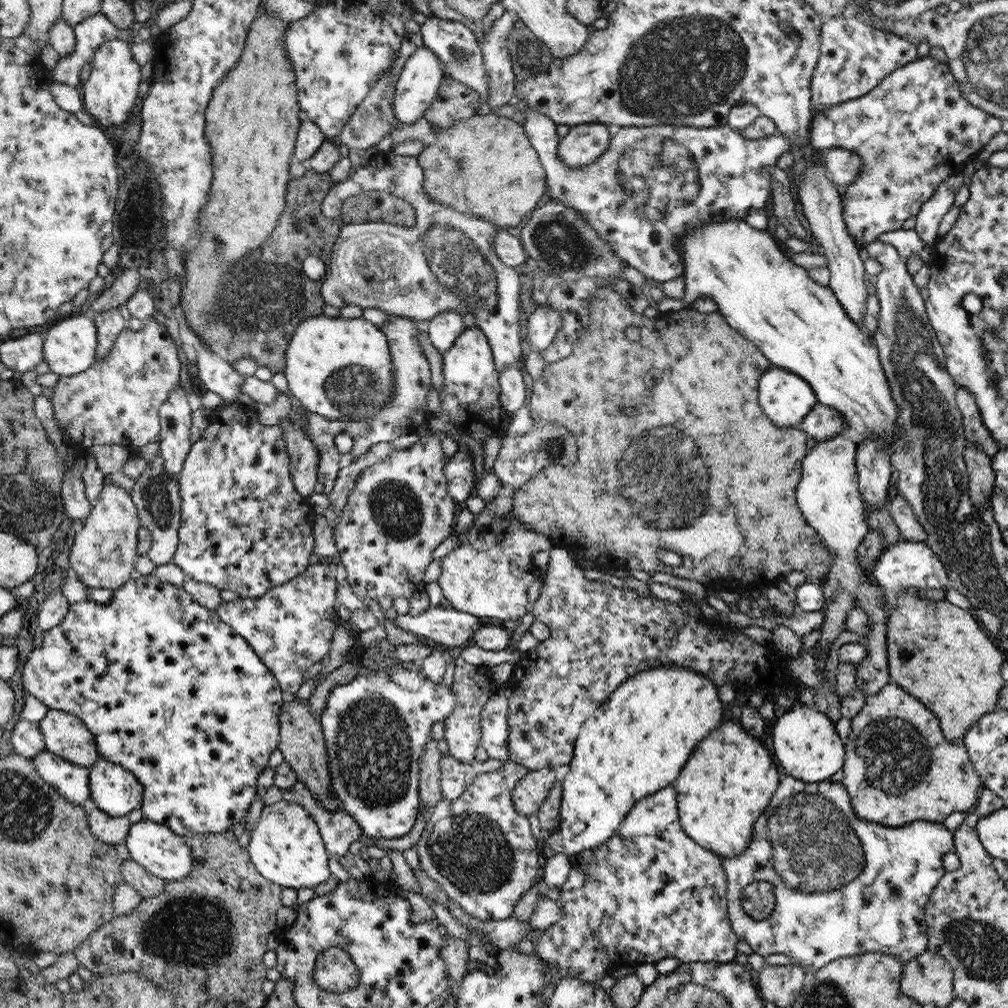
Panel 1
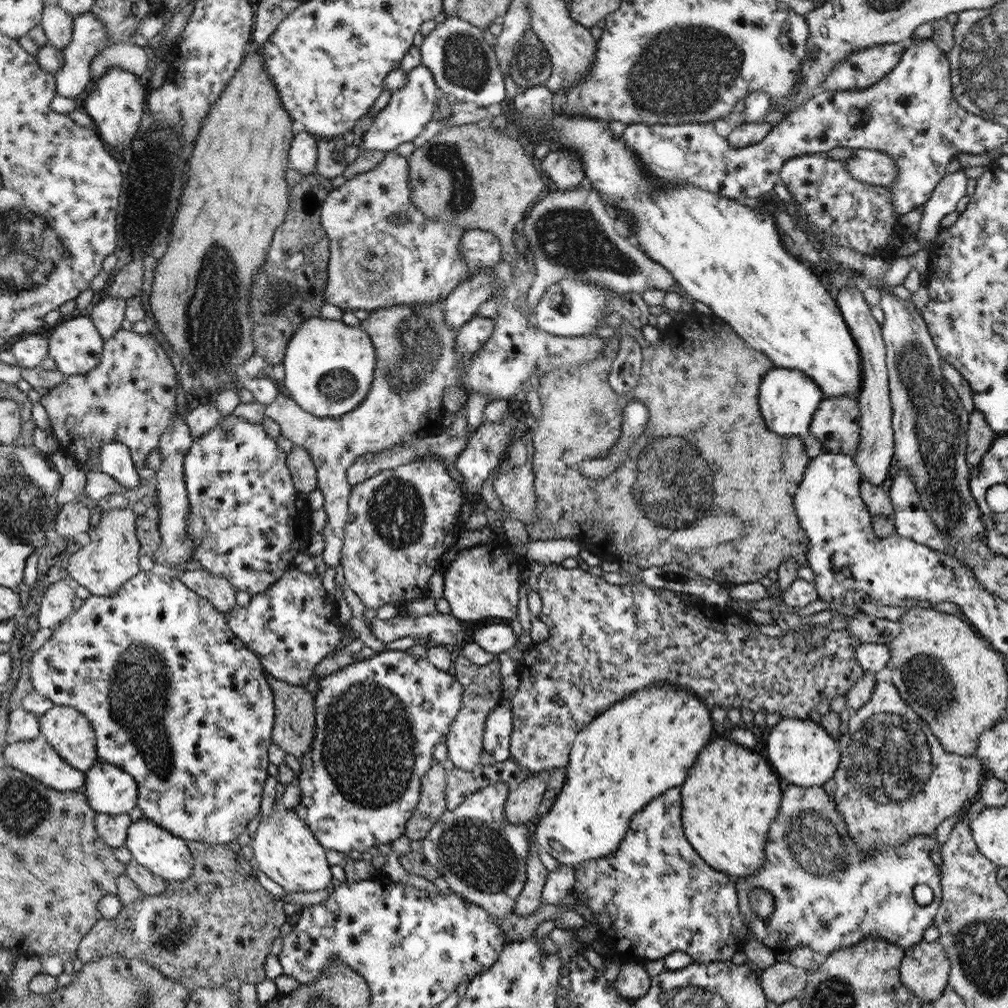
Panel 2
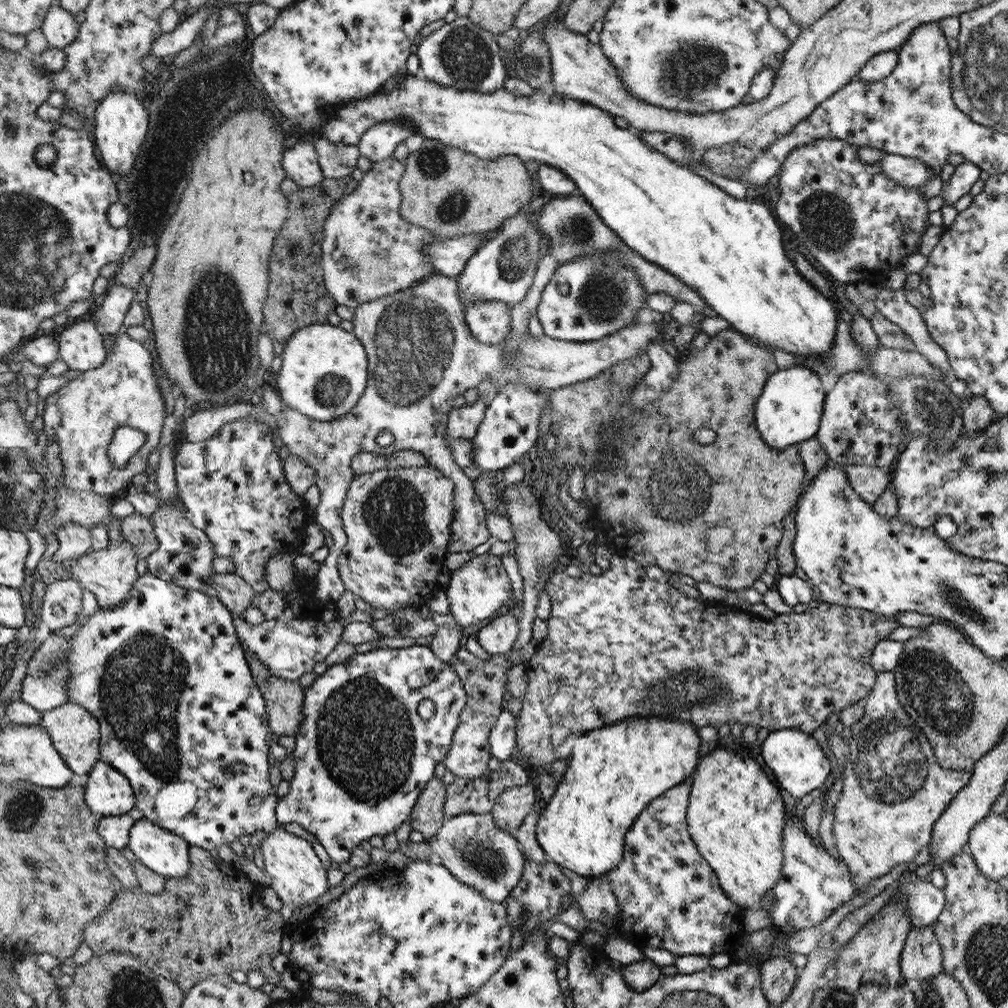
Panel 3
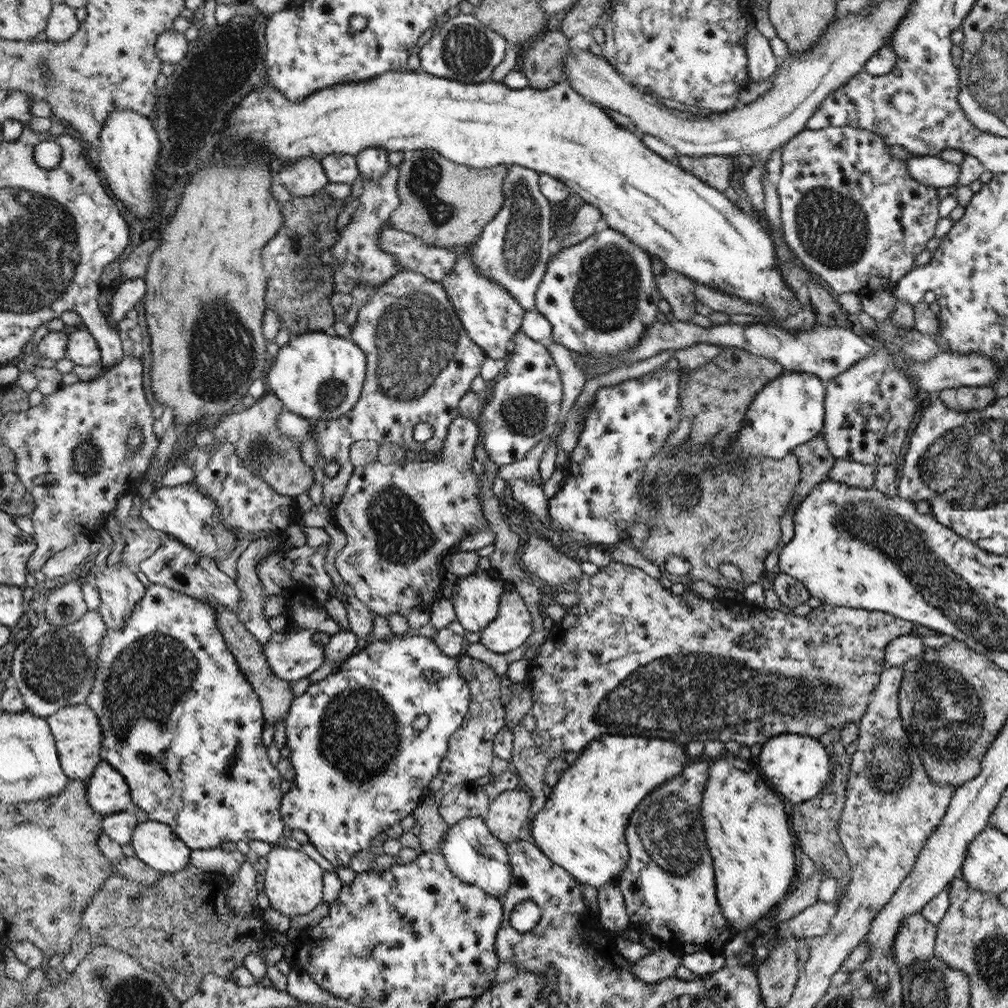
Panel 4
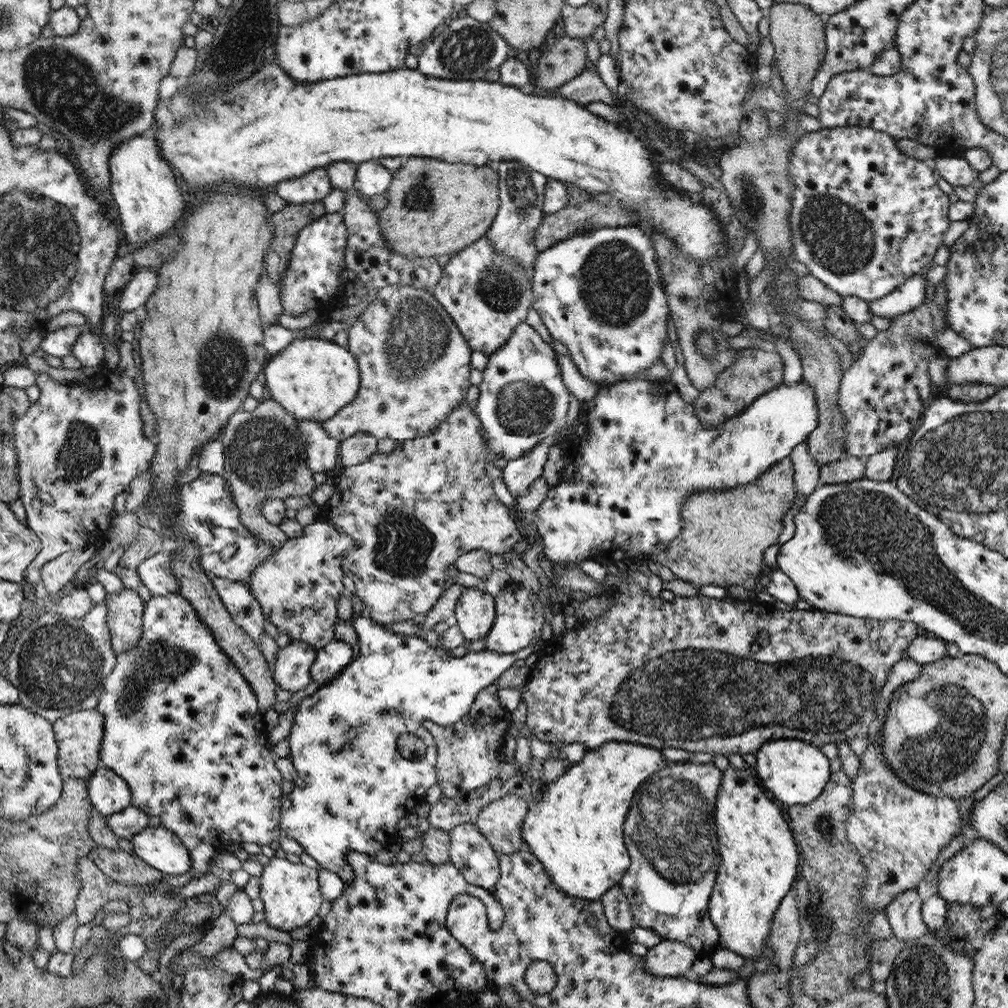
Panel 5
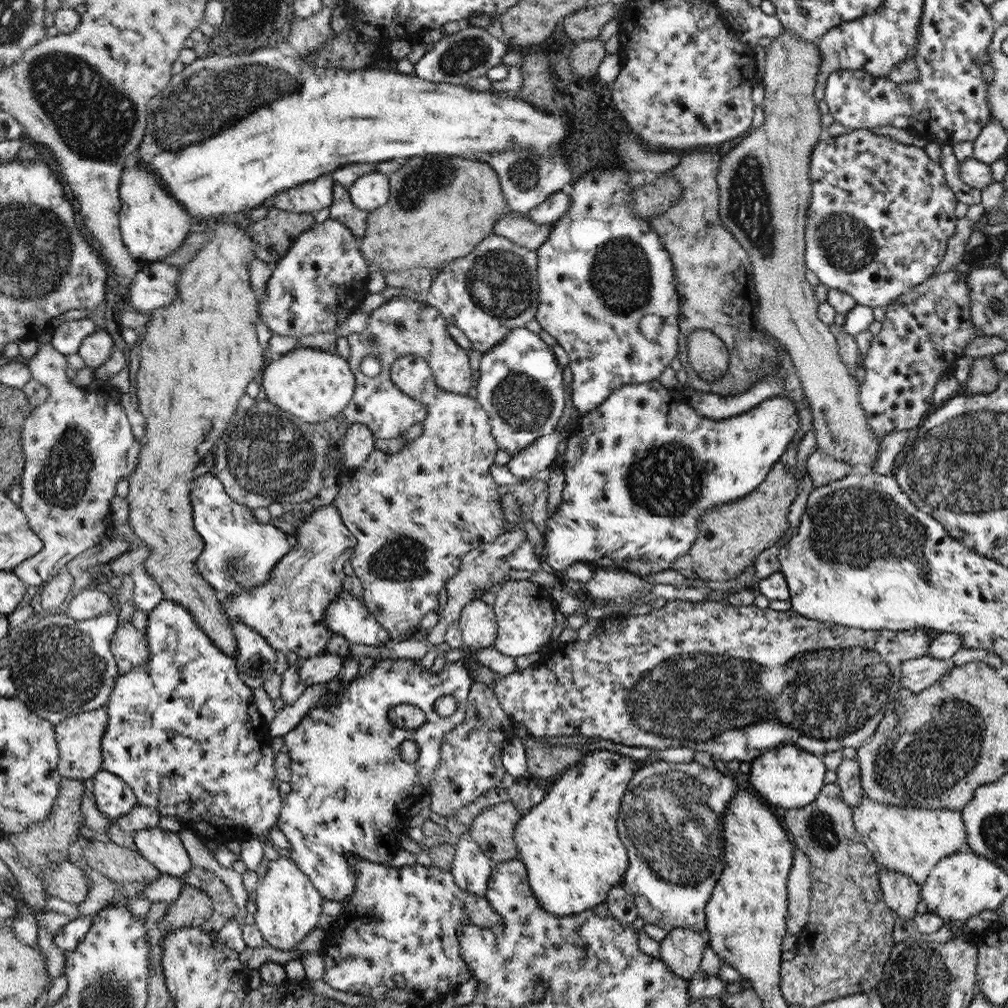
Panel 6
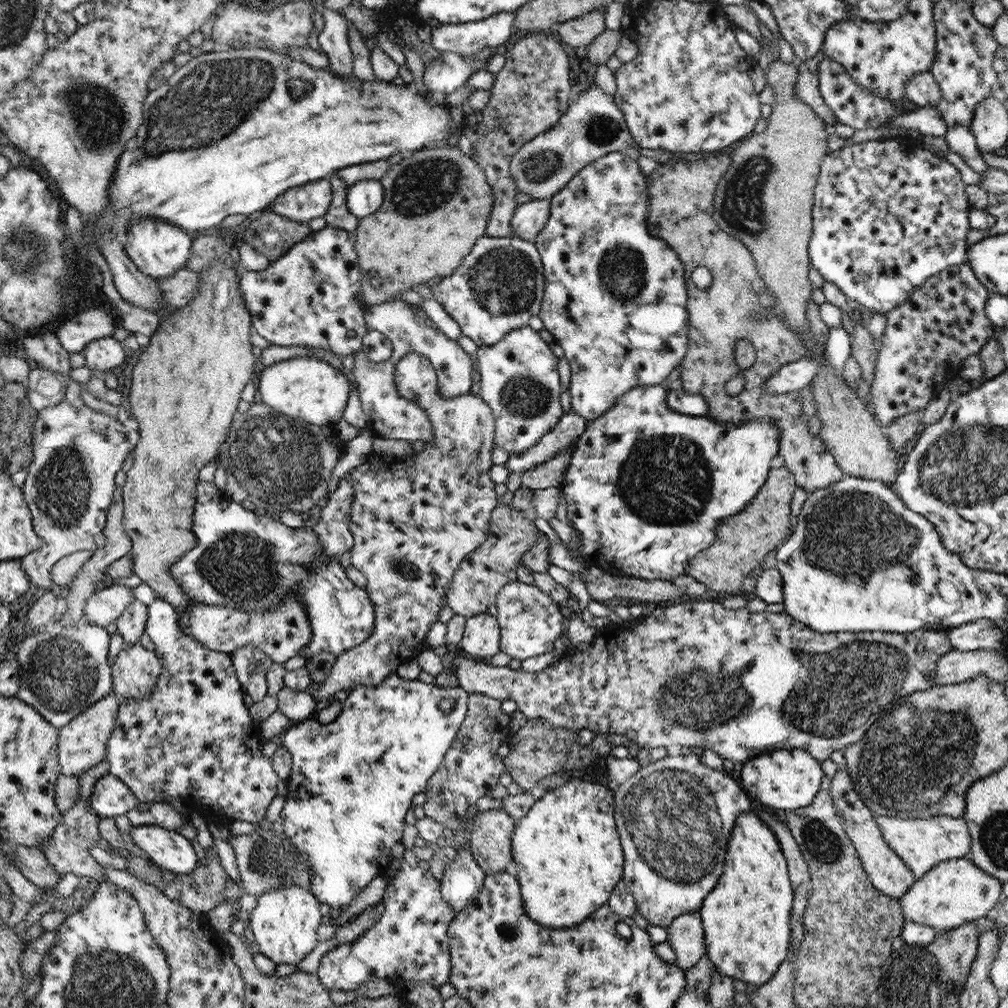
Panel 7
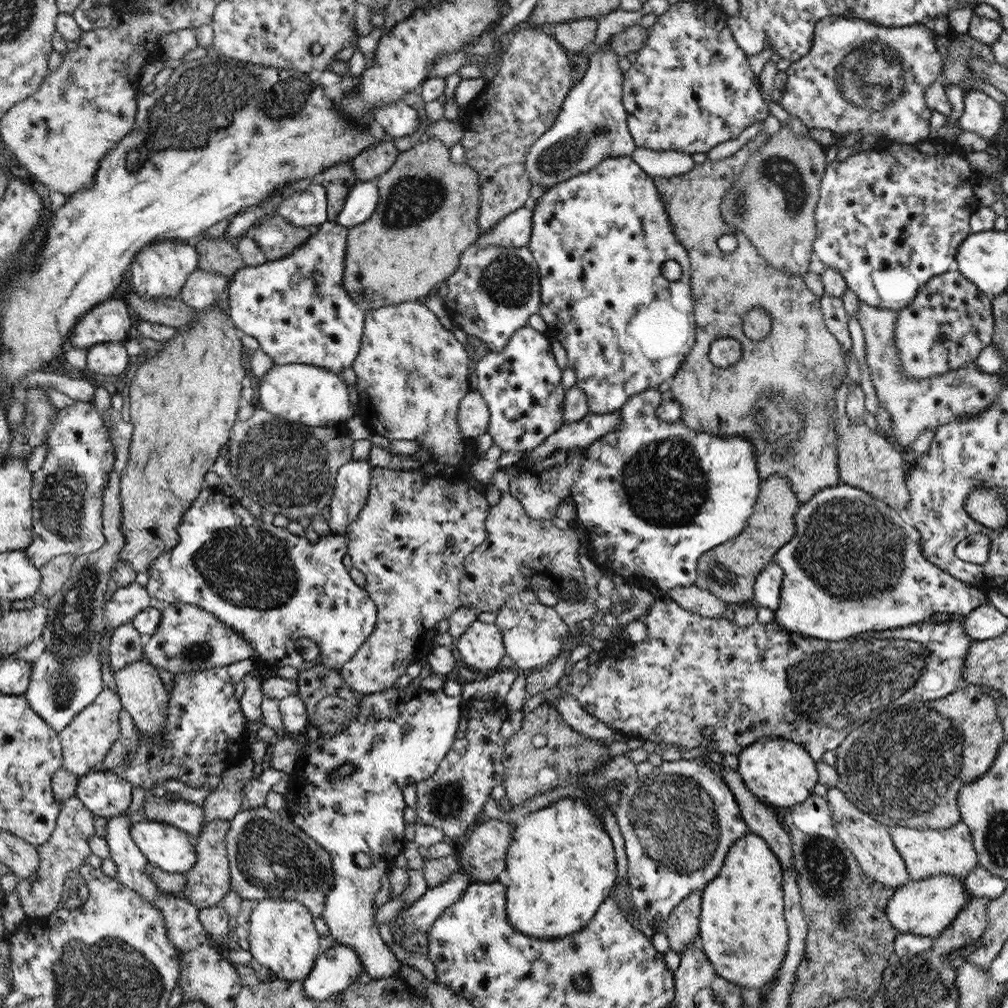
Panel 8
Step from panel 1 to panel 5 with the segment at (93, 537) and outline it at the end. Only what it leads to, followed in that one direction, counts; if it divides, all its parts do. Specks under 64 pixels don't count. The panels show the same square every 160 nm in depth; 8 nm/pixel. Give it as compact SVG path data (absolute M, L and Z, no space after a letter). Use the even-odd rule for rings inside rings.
M123 588L119 594L110 596L109 625L117 654L135 648L143 636L144 603L136 591Z

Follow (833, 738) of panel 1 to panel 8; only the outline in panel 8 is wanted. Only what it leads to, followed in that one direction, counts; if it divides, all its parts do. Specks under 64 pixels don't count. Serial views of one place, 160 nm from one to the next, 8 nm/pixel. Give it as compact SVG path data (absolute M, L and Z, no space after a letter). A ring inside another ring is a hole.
M782 737L756 739L752 746L737 757L739 760L737 771L747 787L756 792L758 799L768 806L790 808L804 803L810 798L814 786L818 784L815 759L810 758L803 745L795 741Z

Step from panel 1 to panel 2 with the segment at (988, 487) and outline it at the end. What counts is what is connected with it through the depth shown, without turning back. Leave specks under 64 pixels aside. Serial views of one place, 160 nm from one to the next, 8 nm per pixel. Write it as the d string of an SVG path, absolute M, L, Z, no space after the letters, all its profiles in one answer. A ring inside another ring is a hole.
M974 409L970 413L970 430L967 438L966 462L970 468L978 468L982 456L990 450L993 444L994 432L986 423L983 412Z

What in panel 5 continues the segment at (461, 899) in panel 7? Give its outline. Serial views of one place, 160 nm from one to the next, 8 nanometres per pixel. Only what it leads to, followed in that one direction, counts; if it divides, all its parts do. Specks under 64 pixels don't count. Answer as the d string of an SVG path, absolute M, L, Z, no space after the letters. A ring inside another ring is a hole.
M472 822L460 824L449 832L449 837L449 862L473 885L489 891L494 888L501 876L500 855L480 828Z

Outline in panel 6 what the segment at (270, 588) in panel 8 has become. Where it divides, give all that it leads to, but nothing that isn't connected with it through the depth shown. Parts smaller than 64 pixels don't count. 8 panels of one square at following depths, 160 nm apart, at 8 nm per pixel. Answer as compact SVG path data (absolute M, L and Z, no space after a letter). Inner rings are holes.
M216 474L197 476L192 484L195 486L192 488L192 505L196 509L196 528L199 535L207 541L205 556L200 556L200 574L221 596L235 596L267 583L276 565L298 542L293 529L277 521L267 524L258 522L247 506L232 501ZM346 591L339 592L338 599L330 604L330 608L328 608L327 627L332 632L335 632L336 636L343 636L349 645L362 644L376 646L390 641L389 632L371 615L367 605Z

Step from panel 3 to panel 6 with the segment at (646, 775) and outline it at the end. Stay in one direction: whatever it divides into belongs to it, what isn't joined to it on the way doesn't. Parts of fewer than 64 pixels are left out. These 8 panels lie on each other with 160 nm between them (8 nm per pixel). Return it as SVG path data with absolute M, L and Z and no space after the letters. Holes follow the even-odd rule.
M606 749L587 753L554 782L546 796L518 822L515 839L519 844L519 859L527 865L528 877L540 905L558 917L578 915L605 903L612 887L622 882L630 864L626 847L618 831L618 818L623 796L630 780L643 763Z

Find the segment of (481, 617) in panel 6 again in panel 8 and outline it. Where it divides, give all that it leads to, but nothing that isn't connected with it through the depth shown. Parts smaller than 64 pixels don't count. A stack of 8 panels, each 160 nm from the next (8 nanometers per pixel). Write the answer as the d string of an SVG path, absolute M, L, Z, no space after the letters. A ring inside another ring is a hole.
M478 619L474 621L454 642L454 649L459 652L460 660L474 672L494 670L507 653L500 631L494 623L484 623Z

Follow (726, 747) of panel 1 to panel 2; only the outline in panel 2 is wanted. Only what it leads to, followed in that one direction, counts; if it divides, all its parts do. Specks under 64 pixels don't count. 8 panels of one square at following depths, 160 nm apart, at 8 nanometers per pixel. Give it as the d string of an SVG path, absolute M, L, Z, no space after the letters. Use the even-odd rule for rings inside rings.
M721 736L708 743L691 766L690 774L681 784L683 831L700 858L708 864L726 872L734 881L747 878L763 866L766 858L768 831L779 814L782 788L778 776L760 754L734 744L728 737Z

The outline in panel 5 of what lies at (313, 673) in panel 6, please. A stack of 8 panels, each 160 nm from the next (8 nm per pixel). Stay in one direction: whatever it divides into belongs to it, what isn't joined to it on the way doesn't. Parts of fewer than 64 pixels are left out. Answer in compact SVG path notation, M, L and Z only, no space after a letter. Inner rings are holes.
M333 640L319 650L317 659L312 667L312 680L321 686L336 679L341 670L350 664L356 649L341 640Z

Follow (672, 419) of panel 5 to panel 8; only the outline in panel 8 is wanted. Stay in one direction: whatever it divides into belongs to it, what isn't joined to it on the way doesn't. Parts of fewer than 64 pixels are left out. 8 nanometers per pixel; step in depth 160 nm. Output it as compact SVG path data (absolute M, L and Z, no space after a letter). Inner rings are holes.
M658 389L639 392L623 404L620 413L618 429L600 437L590 444L586 450L583 470L580 478L576 480L575 487L571 490L571 499L576 507L577 520L575 525L587 536L592 546L592 556L586 561L592 561L599 567L613 575L621 576L628 584L640 584L643 587L656 586L660 592L666 594L675 587L688 587L695 584L698 578L699 560L712 548L724 544L727 540L734 539L747 526L755 504L759 501L761 480L759 477L759 456L755 452L755 445L744 437L716 437L709 433L696 433L690 426L684 425L682 420L678 423L660 421L658 408L662 404L662 395Z

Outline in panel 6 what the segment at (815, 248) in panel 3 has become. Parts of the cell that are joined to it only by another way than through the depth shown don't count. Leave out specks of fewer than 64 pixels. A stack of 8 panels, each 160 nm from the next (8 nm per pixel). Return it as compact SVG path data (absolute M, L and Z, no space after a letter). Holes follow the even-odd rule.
M853 129L852 132L840 136L826 135L819 140L815 150L811 154L811 203L807 210L807 230L806 230L806 265L810 272L818 276L822 284L829 289L836 289L849 294L857 304L866 307L878 308L878 306L888 306L894 303L899 296L902 296L911 288L922 284L942 262L946 248L948 248L948 238L956 230L956 195L947 183L946 173L940 162L928 158L928 154L920 147L906 146L906 144L890 140L884 135L876 136L870 129Z

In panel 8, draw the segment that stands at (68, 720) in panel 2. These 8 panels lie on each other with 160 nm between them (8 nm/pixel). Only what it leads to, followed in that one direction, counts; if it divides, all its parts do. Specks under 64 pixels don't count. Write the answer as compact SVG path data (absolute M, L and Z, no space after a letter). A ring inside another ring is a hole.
M112 688L99 696L95 704L82 711L72 722L71 726L60 732L63 739L63 753L65 756L64 768L73 773L85 777L90 771L97 770L108 758L115 744L122 740L122 728L120 728L120 714L124 709L120 693Z

